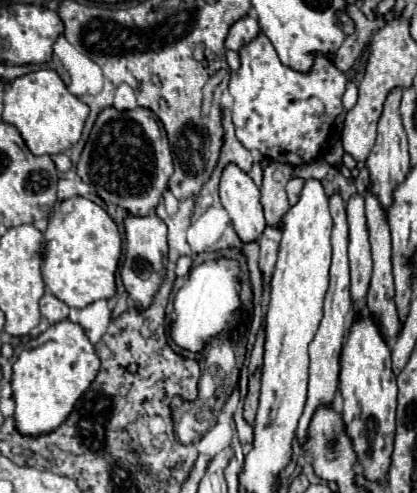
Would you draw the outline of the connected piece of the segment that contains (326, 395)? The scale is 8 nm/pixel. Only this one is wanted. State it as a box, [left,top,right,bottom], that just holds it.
[298,194,352,442]

